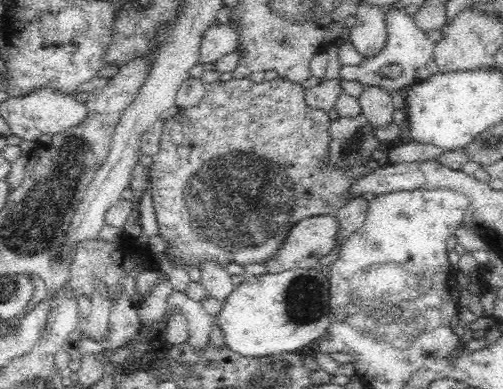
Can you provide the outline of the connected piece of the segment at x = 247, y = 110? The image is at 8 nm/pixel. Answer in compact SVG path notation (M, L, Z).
M233 77L229 81L213 81L206 84L205 97L201 101L189 108L180 108L173 117L167 118L162 126L160 136L159 152L152 156L152 163L148 166L148 177L151 177L151 197L155 210L155 217L159 227L158 236L163 239L162 243L167 243L166 249L161 248L161 252L168 257L177 267L185 268L185 265L194 265L199 268L201 263L212 261L219 267L225 267L229 263L239 264L247 263L265 263L277 255L281 245L285 243L285 237L297 221L307 217L319 215L334 215L338 209L341 209L351 195L351 183L359 179L361 175L373 173L384 163L382 158L377 157L366 161L365 163L341 168L327 164L327 155L329 152L329 143L331 143L331 134L329 134L329 125L331 119L327 116L325 110L309 108L305 101L305 88L299 83L293 83L283 78L275 78L260 83L253 82L249 78L237 79Z

